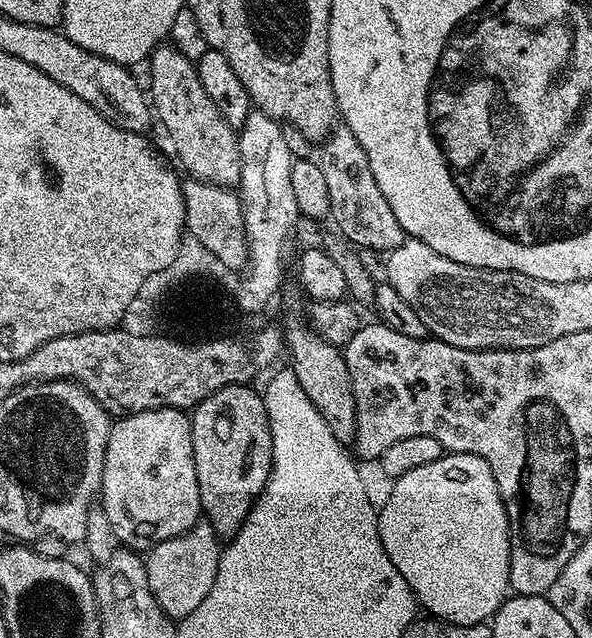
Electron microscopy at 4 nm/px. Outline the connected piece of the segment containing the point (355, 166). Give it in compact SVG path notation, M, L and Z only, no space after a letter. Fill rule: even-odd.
M337 126L332 129L328 139L319 145L318 163L326 178L331 211L340 223L339 231L353 245L361 249L377 248L382 254L388 254L405 241L404 227L400 225L398 218L394 218L394 210L390 210L386 194L378 190L378 182L374 182L374 170L370 170L366 150L362 150L358 138L354 138L348 127Z

